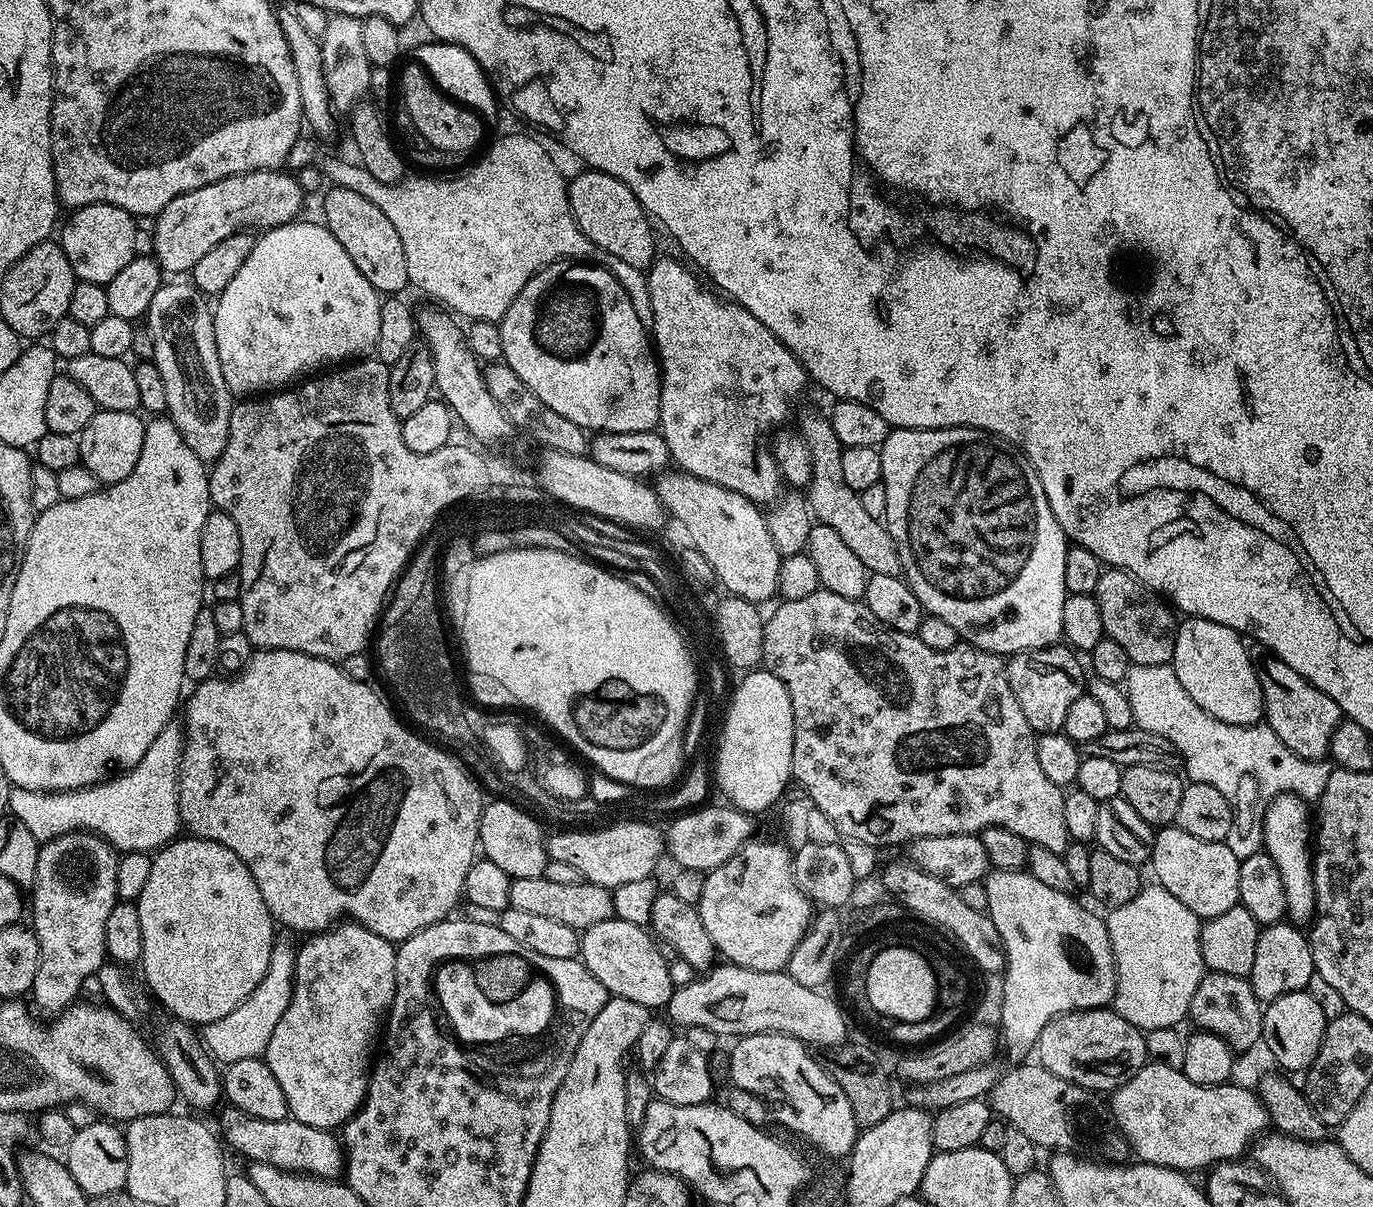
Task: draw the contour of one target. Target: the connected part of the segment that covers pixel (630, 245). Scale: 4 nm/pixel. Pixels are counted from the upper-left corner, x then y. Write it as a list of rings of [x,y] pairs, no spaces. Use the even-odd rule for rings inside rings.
[[[581,170],[567,181],[566,189],[572,218],[594,246],[614,254],[614,258],[622,258],[622,262],[630,262],[635,268],[644,270],[651,265],[657,255],[652,241],[653,225],[638,198],[634,198],[622,181],[605,172]]]

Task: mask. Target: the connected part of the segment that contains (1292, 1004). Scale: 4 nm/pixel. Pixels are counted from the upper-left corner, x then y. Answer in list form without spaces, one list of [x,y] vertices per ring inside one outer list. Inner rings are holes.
[[[1305,990],[1282,994],[1277,1000],[1267,1001],[1263,1014],[1260,1039],[1270,1046],[1277,1065],[1281,1069],[1284,1067],[1285,1073],[1307,1073],[1314,1058],[1318,1058],[1318,1050],[1322,1046],[1322,1038],[1326,1034],[1326,1026],[1329,1021],[1322,1006],[1318,1006],[1318,1002],[1314,1002],[1312,993]]]

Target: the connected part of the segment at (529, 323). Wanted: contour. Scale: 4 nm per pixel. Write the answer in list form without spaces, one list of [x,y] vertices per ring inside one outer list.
[[[561,262],[547,264],[546,267],[535,272],[522,286],[518,298],[506,310],[506,314],[498,321],[500,325],[500,338],[502,340],[502,360],[510,366],[522,380],[525,386],[536,395],[537,399],[554,412],[560,414],[577,427],[591,430],[593,433],[621,432],[622,434],[634,434],[635,432],[650,432],[660,422],[660,366],[654,355],[653,345],[650,343],[646,324],[638,318],[630,298],[625,294],[624,288],[619,282],[605,270],[591,262]]]

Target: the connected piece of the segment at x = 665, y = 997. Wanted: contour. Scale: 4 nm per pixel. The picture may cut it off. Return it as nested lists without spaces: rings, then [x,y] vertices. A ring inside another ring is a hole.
[[[613,918],[585,928],[580,938],[579,959],[612,996],[630,998],[630,1002],[638,1002],[650,1010],[663,1009],[670,1002],[674,989],[668,962],[663,960],[647,927]]]

